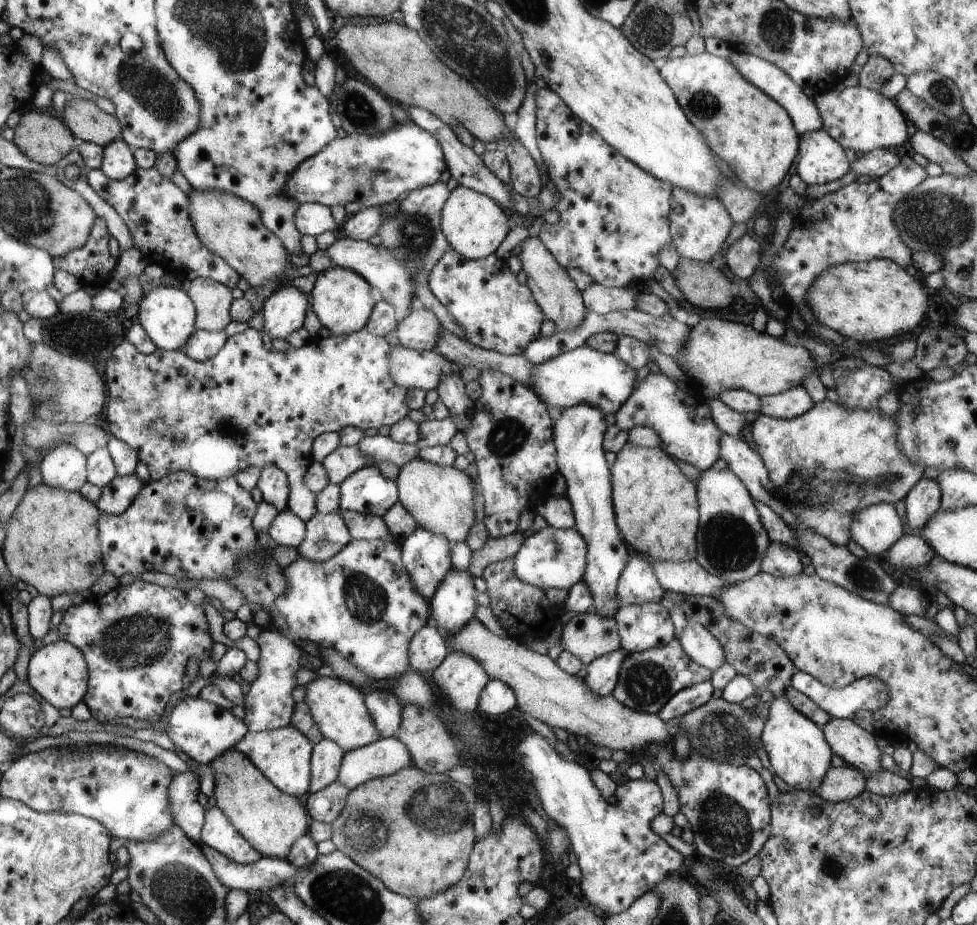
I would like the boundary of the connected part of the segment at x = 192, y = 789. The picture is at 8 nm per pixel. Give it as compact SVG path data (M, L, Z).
M200 772L180 773L170 786L171 816L175 824L195 843L200 844L205 810L198 802Z

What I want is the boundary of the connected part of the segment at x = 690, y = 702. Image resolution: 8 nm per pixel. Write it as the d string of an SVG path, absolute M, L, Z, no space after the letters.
M710 681L692 685L671 696L657 714L664 721L684 716L695 708L705 705L713 697L714 690L715 687Z

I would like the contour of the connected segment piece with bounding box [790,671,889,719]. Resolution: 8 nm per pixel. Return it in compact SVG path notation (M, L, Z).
M796 671L792 675L790 684L794 687L794 690L807 696L831 718L846 719L851 718L856 712L875 711L884 707L889 699L889 690L885 686L885 682L870 675L856 679L844 688L835 689L822 684L819 680L816 680L816 677L810 676L808 673Z

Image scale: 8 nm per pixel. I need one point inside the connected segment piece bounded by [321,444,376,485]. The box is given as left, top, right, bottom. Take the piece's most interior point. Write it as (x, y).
(341, 463)

